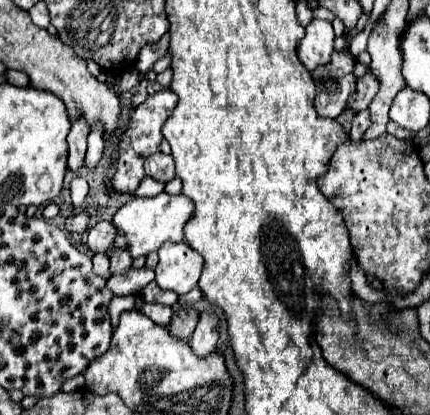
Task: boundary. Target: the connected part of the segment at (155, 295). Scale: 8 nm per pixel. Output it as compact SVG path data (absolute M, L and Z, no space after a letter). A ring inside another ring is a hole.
M155 282L147 284L143 290L141 290L145 302L151 302L151 304L165 304L165 306L173 306L177 302L177 296L171 292L171 290L161 290Z

